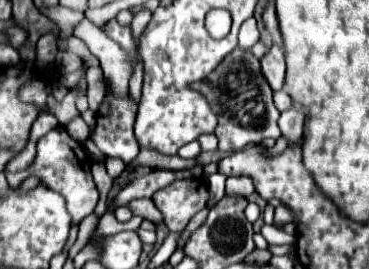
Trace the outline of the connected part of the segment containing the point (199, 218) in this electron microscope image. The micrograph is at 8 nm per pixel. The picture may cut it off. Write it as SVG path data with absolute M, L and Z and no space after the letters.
M208 207L203 208L200 212L198 212L188 223L184 231L182 232L182 236L180 240L178 240L178 248L183 248L190 237L190 234L194 232L197 228L199 228L206 220L208 213Z

